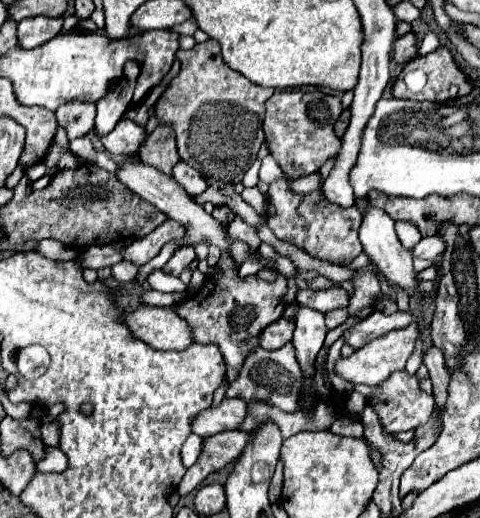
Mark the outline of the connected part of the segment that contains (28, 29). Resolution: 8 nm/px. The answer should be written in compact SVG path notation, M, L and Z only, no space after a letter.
M30 17L18 23L18 41L24 49L34 49L62 31L64 17Z

